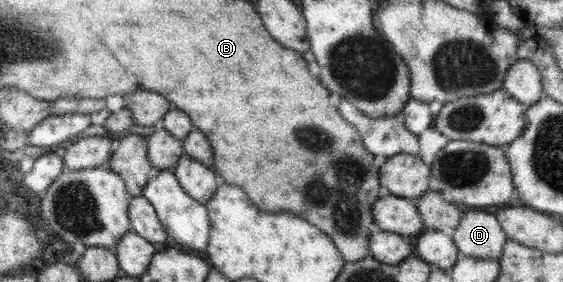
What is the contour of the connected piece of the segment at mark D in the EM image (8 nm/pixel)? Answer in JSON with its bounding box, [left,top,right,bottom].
[452,211,509,260]

